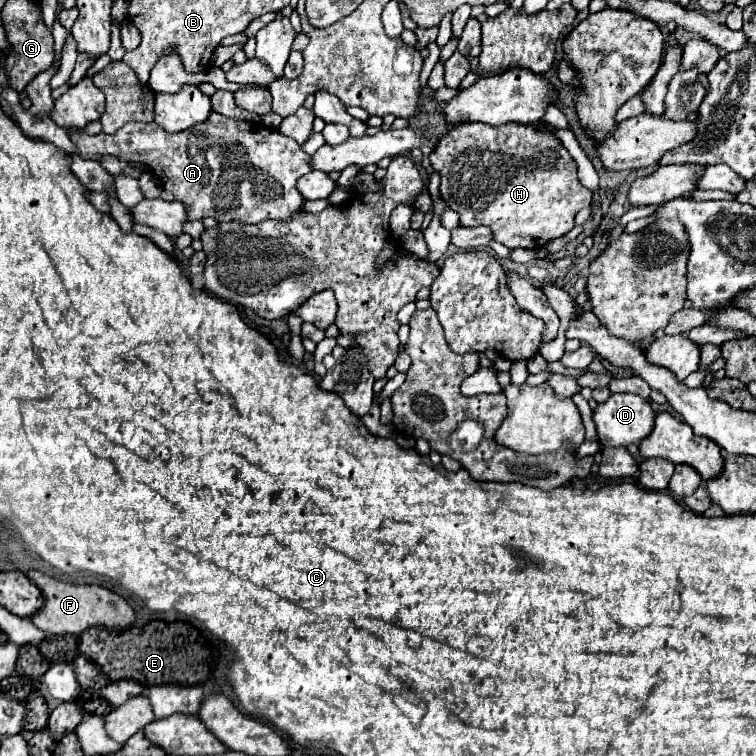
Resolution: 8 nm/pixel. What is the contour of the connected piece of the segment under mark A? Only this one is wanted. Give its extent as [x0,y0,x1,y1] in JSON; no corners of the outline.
[70,111,310,223]

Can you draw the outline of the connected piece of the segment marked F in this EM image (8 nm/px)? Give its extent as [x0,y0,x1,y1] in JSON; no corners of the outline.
[26,571,136,635]

